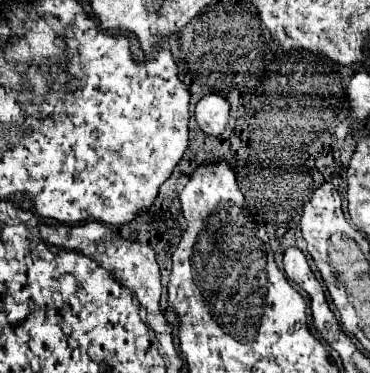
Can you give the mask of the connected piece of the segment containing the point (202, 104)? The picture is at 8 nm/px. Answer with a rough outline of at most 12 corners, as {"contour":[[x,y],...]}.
{"contour":[[219,94],[203,96],[195,122],[205,136],[221,136],[229,102]]}

